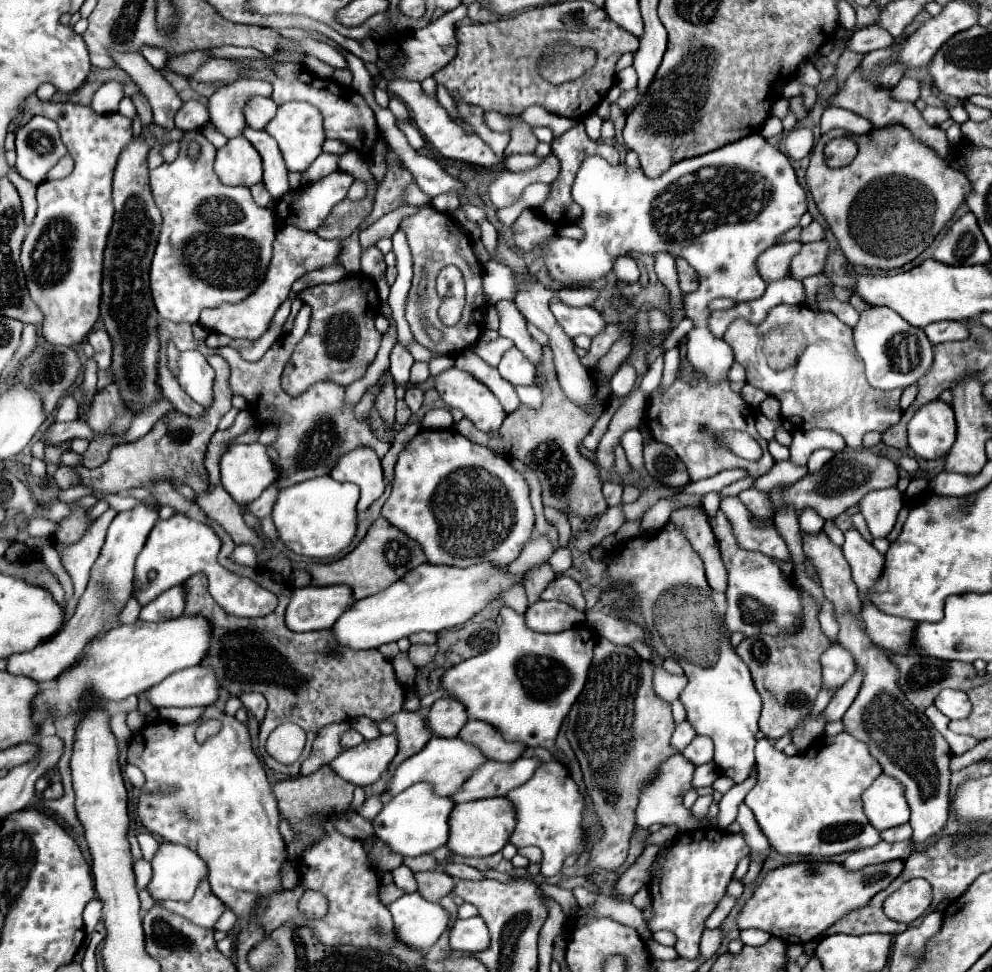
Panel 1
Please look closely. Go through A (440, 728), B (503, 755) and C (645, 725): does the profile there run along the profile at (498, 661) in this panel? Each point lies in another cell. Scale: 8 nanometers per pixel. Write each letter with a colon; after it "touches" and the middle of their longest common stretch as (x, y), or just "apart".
A: touches (462, 704)
B: touches (499, 732)
C: touches (586, 676)

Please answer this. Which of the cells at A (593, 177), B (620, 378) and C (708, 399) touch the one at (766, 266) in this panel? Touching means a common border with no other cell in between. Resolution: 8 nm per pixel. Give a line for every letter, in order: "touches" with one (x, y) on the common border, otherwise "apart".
A: touches (756, 260)
B: apart
C: apart

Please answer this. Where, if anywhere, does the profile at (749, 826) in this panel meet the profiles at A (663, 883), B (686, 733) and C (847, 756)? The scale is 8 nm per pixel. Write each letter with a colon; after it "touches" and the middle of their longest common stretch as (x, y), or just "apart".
A: touches (746, 842)
B: apart
C: touches (757, 823)

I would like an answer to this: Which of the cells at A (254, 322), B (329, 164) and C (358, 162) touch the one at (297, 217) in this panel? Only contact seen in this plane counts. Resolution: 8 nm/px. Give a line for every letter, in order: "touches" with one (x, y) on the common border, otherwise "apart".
A: touches (297, 228)
B: touches (319, 179)
C: touches (347, 173)

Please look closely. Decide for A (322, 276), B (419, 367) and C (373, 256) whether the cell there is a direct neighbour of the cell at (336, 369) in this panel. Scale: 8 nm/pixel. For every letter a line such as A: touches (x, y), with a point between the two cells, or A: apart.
A: touches (321, 283)
B: apart
C: touches (368, 277)

